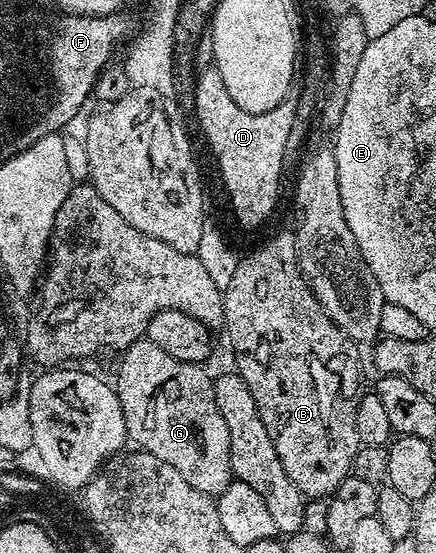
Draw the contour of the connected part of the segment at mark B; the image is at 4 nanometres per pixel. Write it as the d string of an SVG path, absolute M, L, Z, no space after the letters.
M293 235L278 236L267 244L259 246L255 252L250 252L241 257L236 266L235 274L222 294L222 323L224 333L230 339L234 347L234 360L238 375L248 382L248 390L258 407L260 422L264 422L264 430L268 430L268 438L272 438L272 446L276 446L276 454L284 466L284 474L292 478L292 482L307 498L329 498L333 496L338 487L345 482L346 477L351 475L354 460L358 457L358 435L356 434L356 410L360 399L358 392L358 360L350 353L351 345L345 334L337 328L328 318L328 314L320 306L320 302L312 294L312 290L306 284L302 271L298 268L298 247L294 244Z

